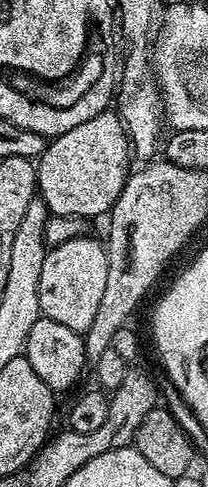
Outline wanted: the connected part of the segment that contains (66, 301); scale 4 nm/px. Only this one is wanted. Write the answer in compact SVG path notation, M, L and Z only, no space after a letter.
M91 234L77 238L69 238L69 242L61 242L61 246L48 248L47 257L41 265L41 282L39 283L39 311L46 319L61 322L61 326L69 326L69 330L80 334L93 326L93 318L97 314L97 305L105 298L105 274L107 273L107 249L102 239L94 240Z

